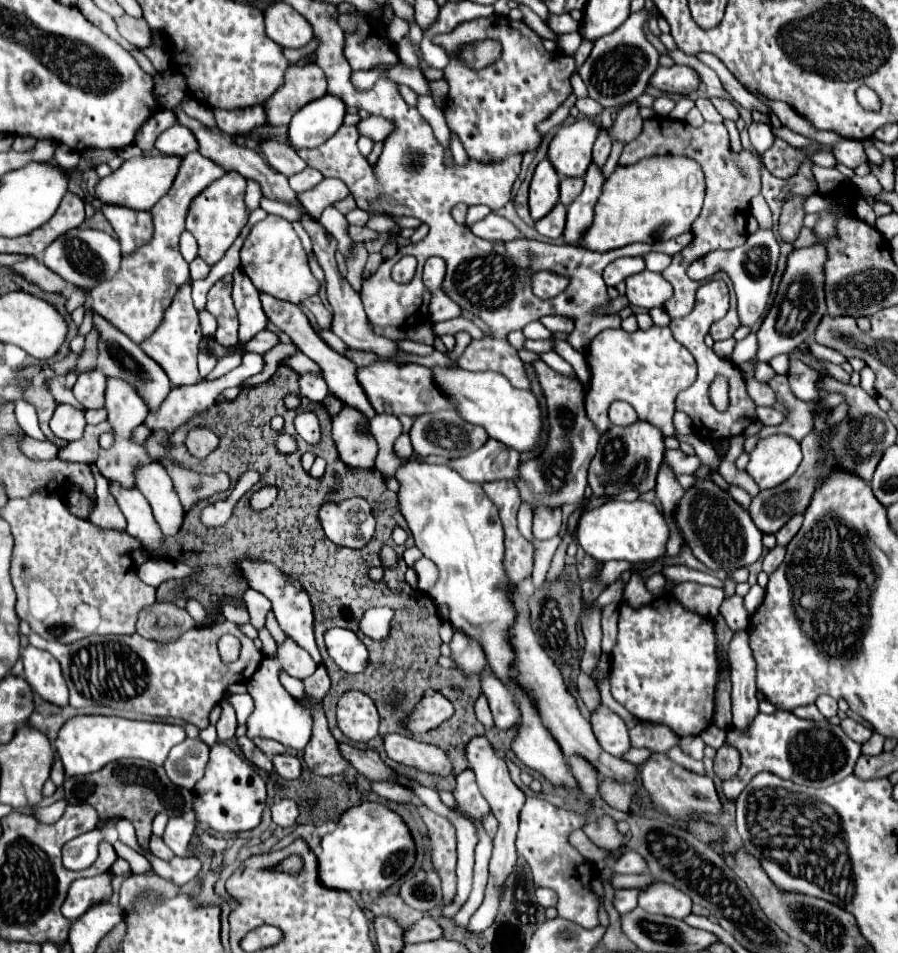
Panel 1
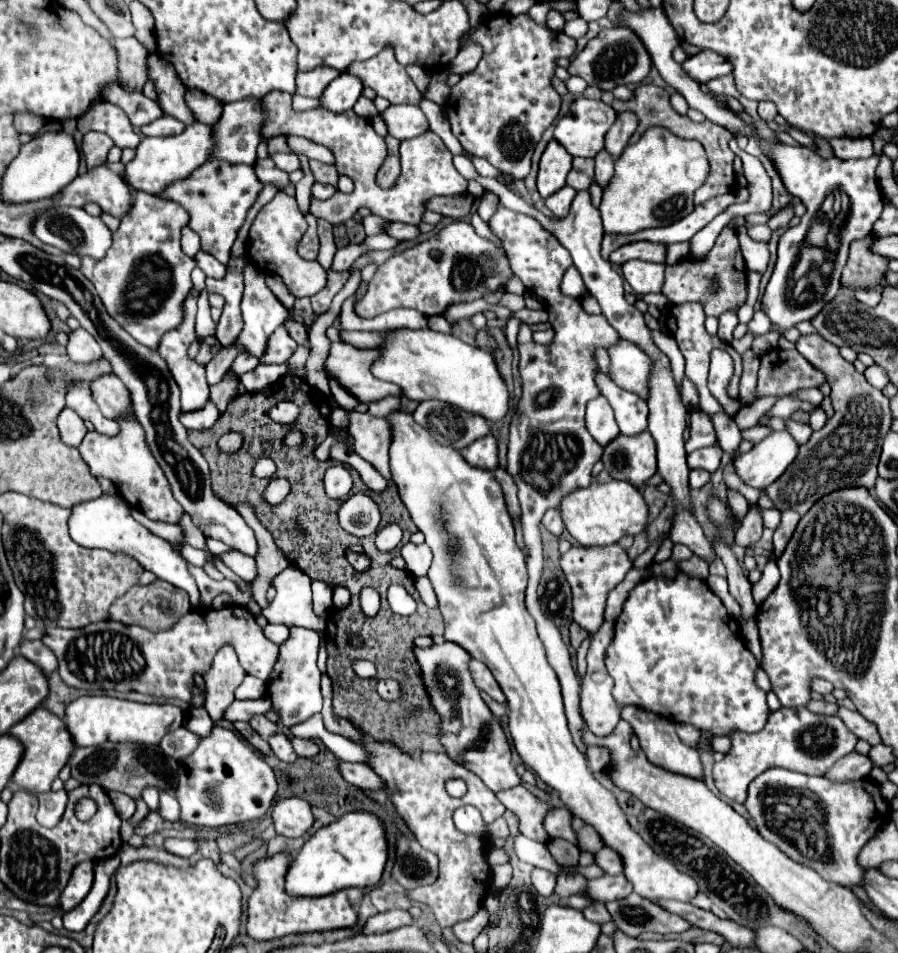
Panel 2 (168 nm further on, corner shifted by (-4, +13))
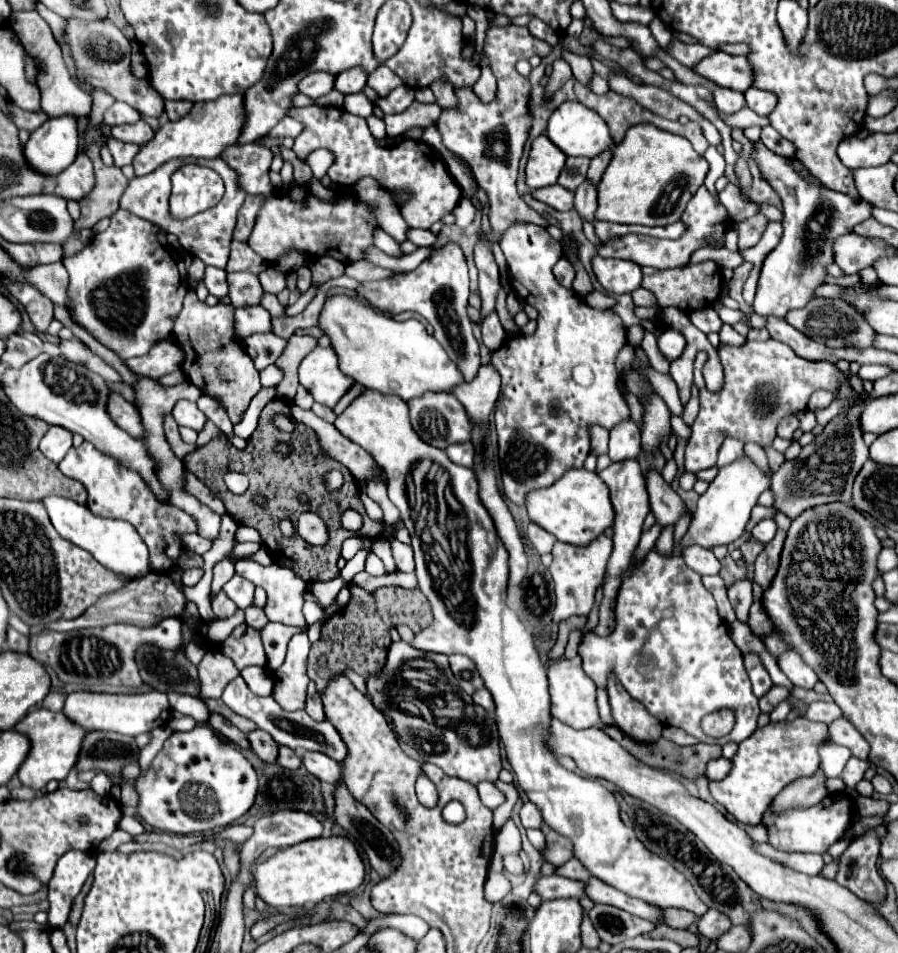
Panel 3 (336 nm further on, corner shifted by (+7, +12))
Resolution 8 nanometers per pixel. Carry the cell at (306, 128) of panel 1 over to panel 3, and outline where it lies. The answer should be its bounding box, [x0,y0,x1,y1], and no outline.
[335,67,367,95]

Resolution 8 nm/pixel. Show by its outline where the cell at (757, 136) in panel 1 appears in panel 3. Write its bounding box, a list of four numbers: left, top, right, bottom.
[745,87,777,115]

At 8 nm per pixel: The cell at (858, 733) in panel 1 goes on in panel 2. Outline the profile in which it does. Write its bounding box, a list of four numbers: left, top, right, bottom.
[838,708,880,746]

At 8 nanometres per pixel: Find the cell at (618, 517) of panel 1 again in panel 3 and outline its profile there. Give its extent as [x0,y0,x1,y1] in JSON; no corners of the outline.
[525,469,615,545]

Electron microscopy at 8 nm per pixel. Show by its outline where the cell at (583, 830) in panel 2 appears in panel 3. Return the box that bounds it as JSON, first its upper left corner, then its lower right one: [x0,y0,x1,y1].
[541,825,573,867]

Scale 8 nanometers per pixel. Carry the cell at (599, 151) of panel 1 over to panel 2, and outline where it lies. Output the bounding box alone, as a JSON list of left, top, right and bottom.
[594,152,614,190]

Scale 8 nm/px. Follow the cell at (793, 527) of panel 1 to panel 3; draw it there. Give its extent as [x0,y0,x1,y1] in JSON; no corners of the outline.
[755,529,785,589]

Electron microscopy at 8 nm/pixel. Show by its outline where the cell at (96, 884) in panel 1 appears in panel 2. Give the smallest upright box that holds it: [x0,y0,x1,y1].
[60,860,94,912]

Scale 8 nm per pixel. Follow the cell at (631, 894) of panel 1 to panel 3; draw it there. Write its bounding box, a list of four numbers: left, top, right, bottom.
[535,875,585,899]

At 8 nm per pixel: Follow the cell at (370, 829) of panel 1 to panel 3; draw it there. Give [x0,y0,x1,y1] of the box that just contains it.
[255,835,365,911]

